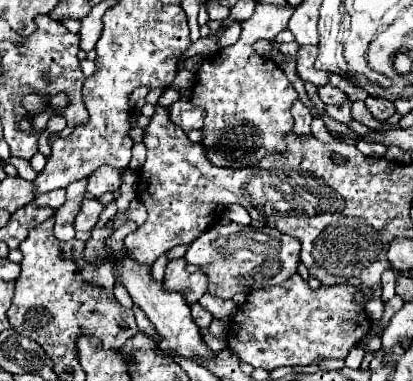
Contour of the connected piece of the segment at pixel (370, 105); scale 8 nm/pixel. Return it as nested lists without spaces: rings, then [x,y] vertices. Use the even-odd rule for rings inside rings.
[[[367,97],[365,99],[365,105],[373,113],[373,117],[377,117],[379,121],[387,121],[395,113],[393,101],[383,99],[383,97]]]

